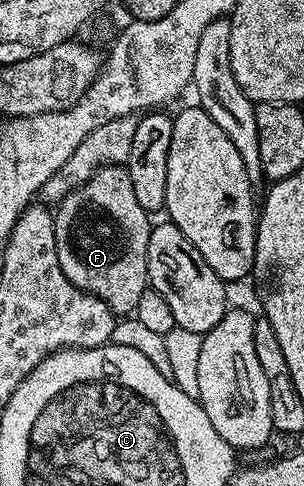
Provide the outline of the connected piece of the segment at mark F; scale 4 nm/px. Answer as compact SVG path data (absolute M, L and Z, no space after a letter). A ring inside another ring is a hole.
M128 166L99 167L88 183L63 196L53 218L59 269L63 269L71 285L102 299L117 317L132 316L139 305L139 297L149 287L147 241L151 230L150 212L139 205L132 193L113 188L128 189L130 185ZM93 187L105 187L98 199Z

